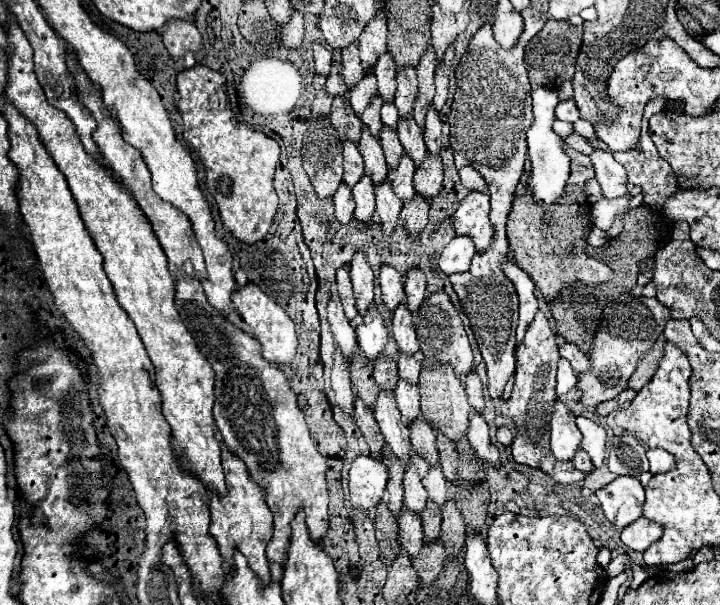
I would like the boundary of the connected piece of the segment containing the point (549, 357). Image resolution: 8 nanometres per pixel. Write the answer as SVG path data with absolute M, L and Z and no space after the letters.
M536 314L532 324L526 330L524 342L516 350L516 382L510 398L500 404L504 416L512 418L516 424L516 438L512 442L512 456L516 462L538 468L550 474L558 484L576 484L586 478L584 472L578 472L572 462L554 460L548 440L550 440L550 418L552 408L558 400L556 396L556 364L558 364L558 344L556 334L550 328L550 322L544 314Z

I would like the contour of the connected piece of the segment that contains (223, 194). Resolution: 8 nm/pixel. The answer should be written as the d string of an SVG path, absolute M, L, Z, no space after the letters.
M192 66L188 70L178 72L176 78L178 86L178 110L182 114L182 126L184 126L184 140L196 150L198 158L202 160L206 168L206 190L218 204L220 220L222 224L242 242L254 244L262 240L272 224L272 218L278 208L278 196L274 192L272 180L274 180L274 170L278 166L278 156L280 156L280 146L276 140L268 138L260 130L252 130L248 124L240 122L238 116L234 114L228 94L226 94L226 78L220 72L210 70L208 66Z

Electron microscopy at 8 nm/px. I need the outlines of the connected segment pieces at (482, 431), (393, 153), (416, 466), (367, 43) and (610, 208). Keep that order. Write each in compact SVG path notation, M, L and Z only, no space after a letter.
M474 414L470 418L470 430L468 430L468 442L472 446L472 450L490 466L494 466L496 470L502 468L502 460L500 460L500 452L498 448L490 442L490 434L488 434L488 424L484 420L484 416Z
M384 126L380 132L380 144L384 148L384 156L386 156L386 164L390 170L396 168L396 164L400 162L400 156L404 154L404 148L396 136L396 130Z
M412 452L412 460L404 474L404 504L418 516L424 512L428 500L428 494L422 486L422 472L428 472L428 464L418 454Z
M378 12L378 16L364 28L360 36L360 60L366 74L372 74L378 56L386 52L386 32L386 18Z
M630 194L620 196L620 198L612 198L612 200L600 196L600 200L592 204L594 224L596 224L600 230L608 232L608 230L612 228L612 222L616 220L616 216L632 210L632 208L630 208L630 200L632 200Z

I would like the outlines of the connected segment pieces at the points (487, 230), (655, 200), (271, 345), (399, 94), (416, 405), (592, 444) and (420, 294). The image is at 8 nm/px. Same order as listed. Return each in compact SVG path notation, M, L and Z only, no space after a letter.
M470 192L454 214L456 234L470 234L474 238L476 250L484 250L494 236L494 228L488 220L488 194Z
M654 98L654 100L650 100L648 106L646 106L646 112L644 112L642 138L640 138L638 146L632 148L630 152L614 152L614 154L612 154L612 156L614 156L614 158L626 168L626 172L628 172L628 182L634 184L634 186L640 186L640 188L642 188L644 204L648 204L648 206L652 204L652 206L658 206L658 208L662 208L662 206L666 204L666 200L678 190L678 186L676 186L676 174L672 172L670 164L658 156L656 146L654 146L654 142L652 142L650 136L648 136L648 118L650 118L652 114L660 112L660 110L664 108L664 104L666 104L664 98Z
M248 282L246 286L240 286L234 294L232 294L232 304L238 310L238 314L244 318L244 322L250 326L254 338L260 342L262 346L262 356L274 364L286 364L294 358L296 354L296 330L294 330L294 322L288 316L288 312L284 308L280 308L268 294L264 294L260 290L258 284Z
M406 68L404 72L398 72L396 76L396 108L400 118L408 116L414 112L414 100L416 100L416 92L418 92L418 80L416 80L416 72L414 68Z
M398 380L398 386L394 390L398 410L404 416L404 420L412 422L420 416L420 396L418 396L418 386L412 386L404 380Z
M578 416L576 424L578 424L580 432L584 434L582 450L586 450L592 464L596 468L600 468L604 464L604 456L606 456L606 430L602 426L598 426L594 420L588 420L584 416Z
M412 268L406 274L404 290L406 290L406 306L408 306L408 310L412 314L416 314L420 304L426 298L426 276L424 276L424 272L420 268Z

